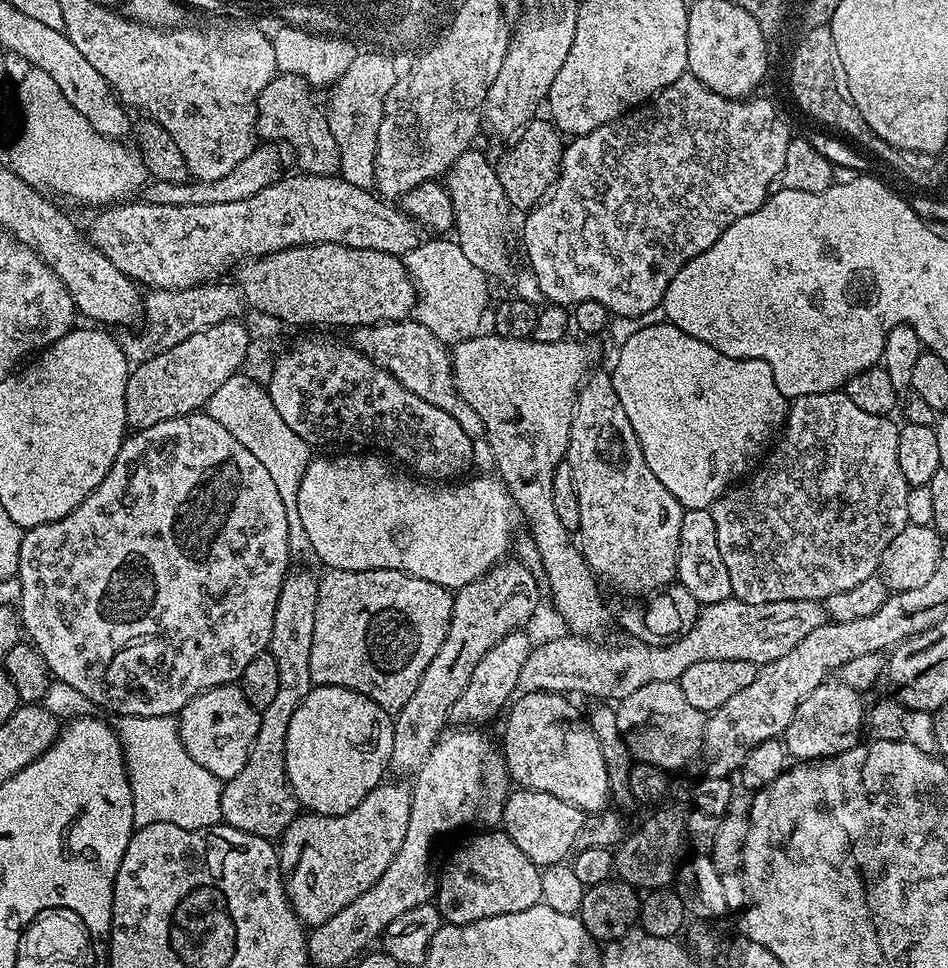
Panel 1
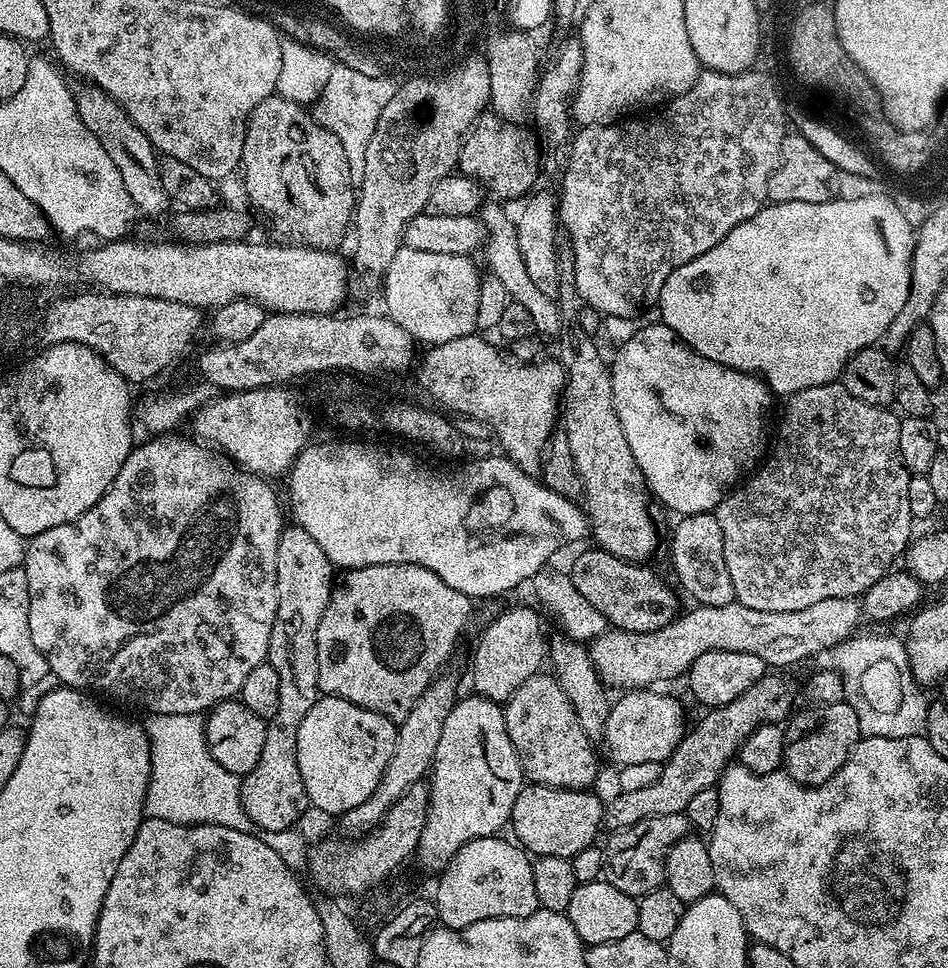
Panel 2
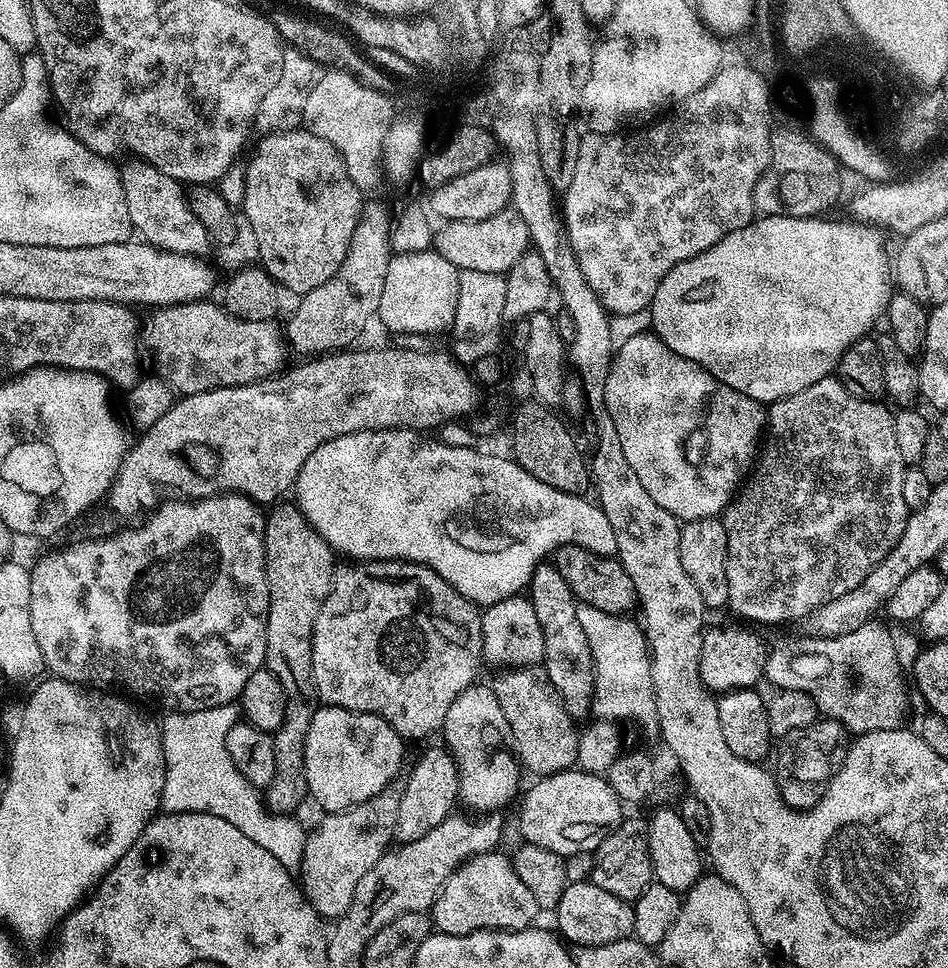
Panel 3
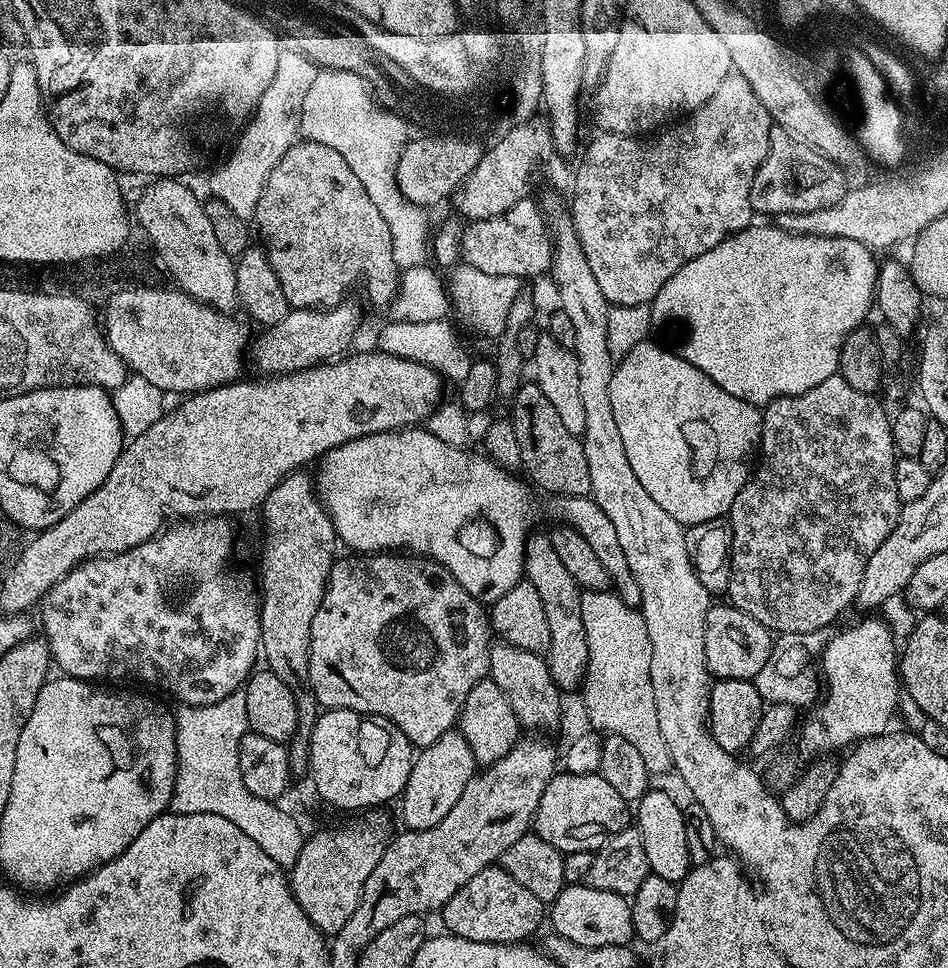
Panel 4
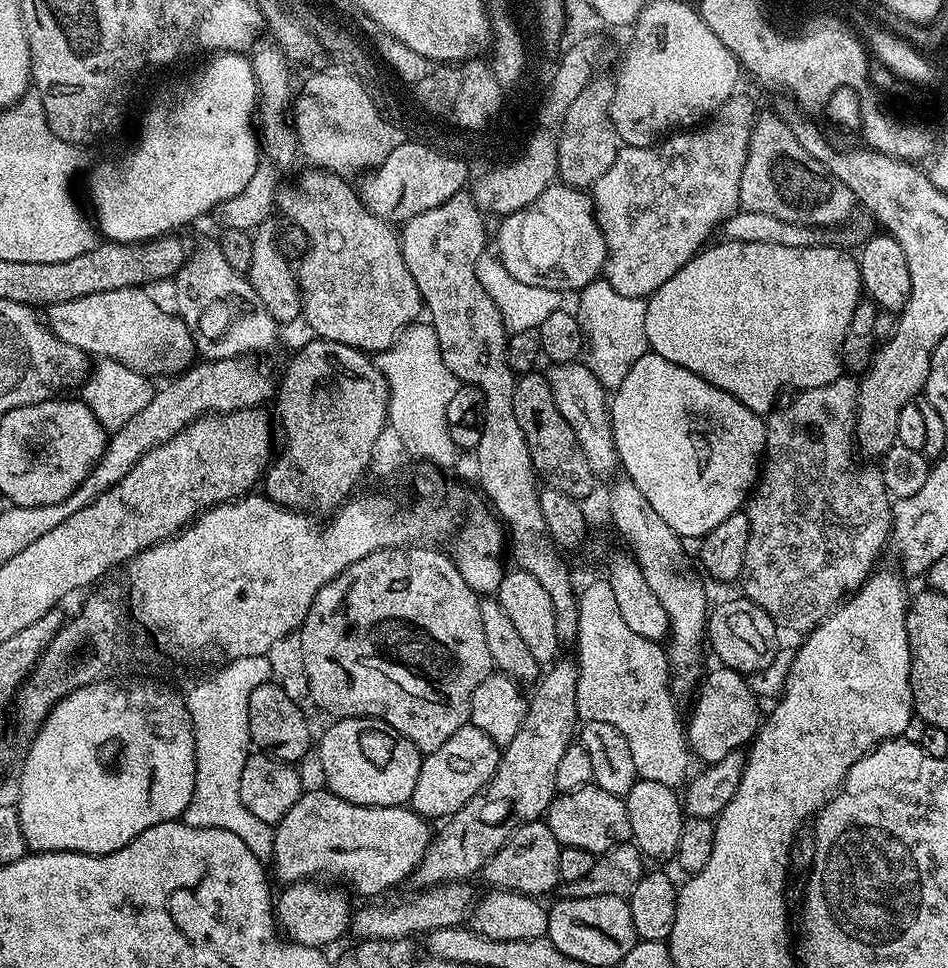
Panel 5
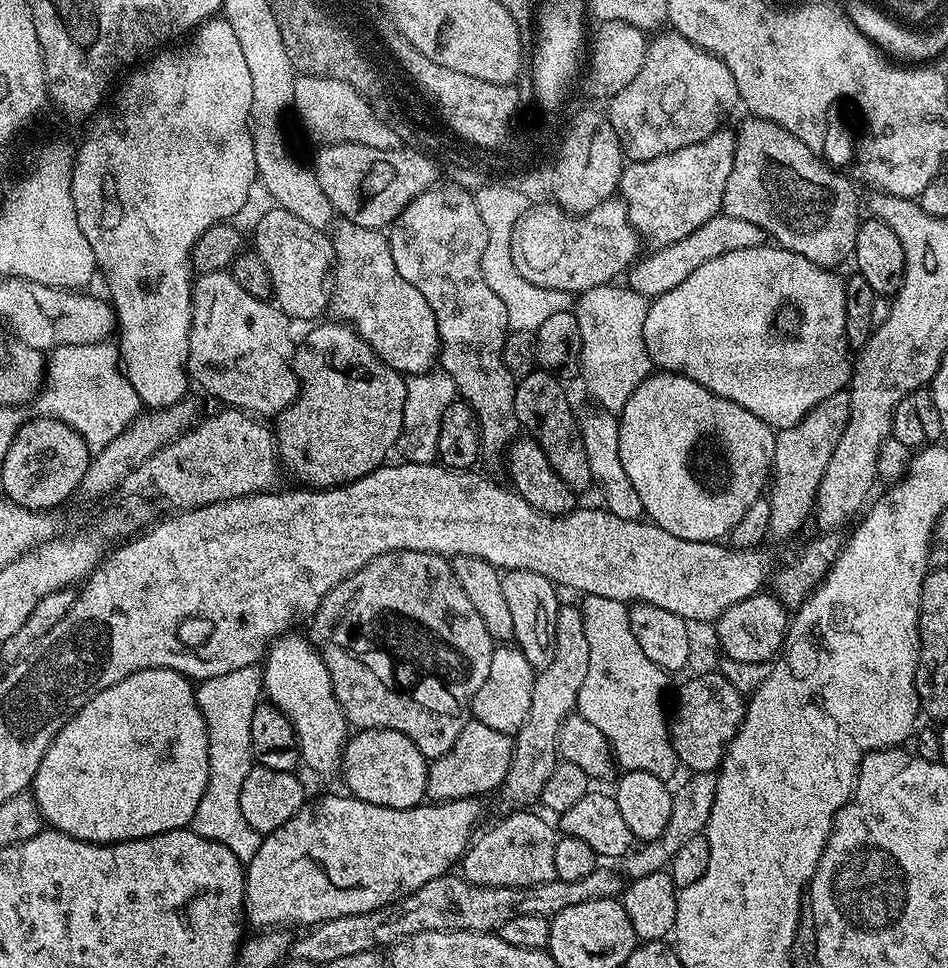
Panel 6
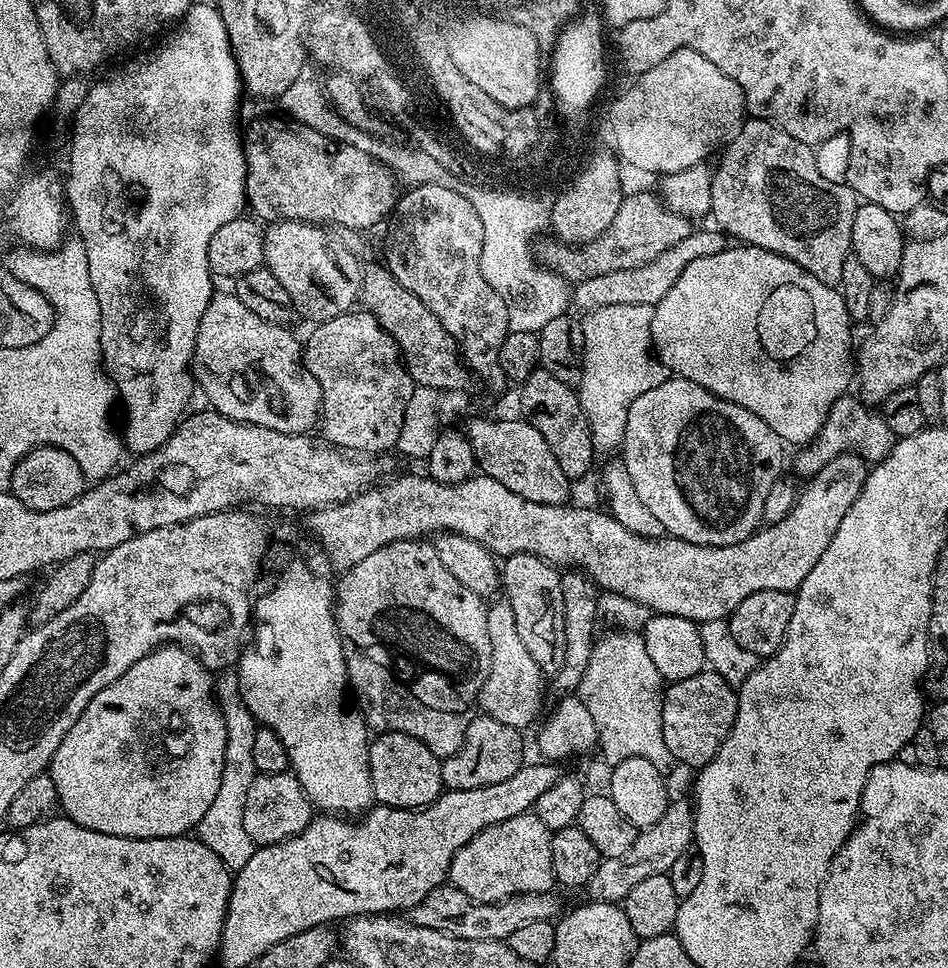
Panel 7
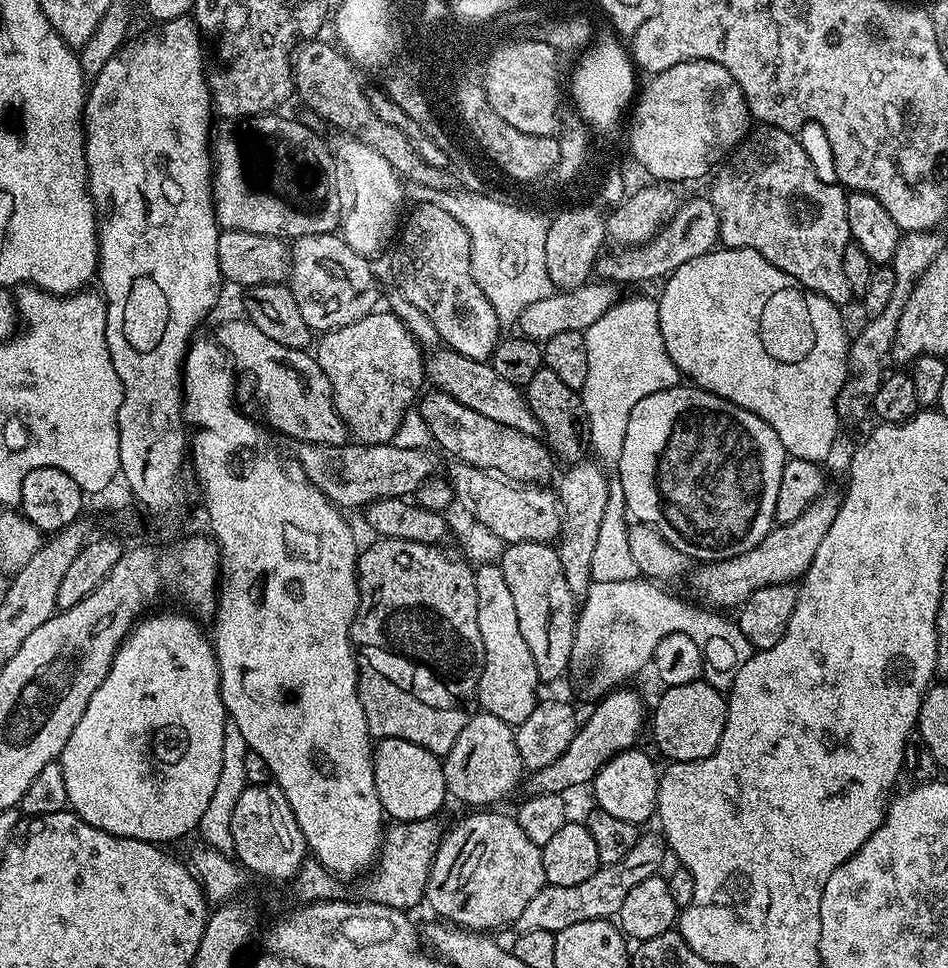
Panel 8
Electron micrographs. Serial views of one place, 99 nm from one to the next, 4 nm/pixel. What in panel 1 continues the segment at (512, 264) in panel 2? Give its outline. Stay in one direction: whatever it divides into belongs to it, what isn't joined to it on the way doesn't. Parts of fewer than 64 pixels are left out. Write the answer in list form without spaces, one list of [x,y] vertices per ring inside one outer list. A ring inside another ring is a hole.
[[[469,150],[460,155],[442,177],[444,189],[454,202],[454,239],[467,260],[488,278],[497,276],[508,280],[513,288],[515,299],[525,300],[537,306],[545,303],[538,278],[534,278],[532,269],[527,266],[515,268],[512,265],[512,248],[508,245],[508,199],[502,190],[502,182],[496,173],[495,163],[487,160],[477,150]],[[456,232],[456,233],[455,233]]]

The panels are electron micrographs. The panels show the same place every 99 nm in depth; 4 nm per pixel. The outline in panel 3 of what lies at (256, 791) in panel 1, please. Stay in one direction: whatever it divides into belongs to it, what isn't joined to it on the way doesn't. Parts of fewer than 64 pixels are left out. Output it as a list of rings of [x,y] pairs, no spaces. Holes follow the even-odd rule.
[[[292,502],[284,503],[277,503],[267,513],[264,521],[266,582],[270,590],[264,663],[282,682],[282,690],[286,690],[286,714],[282,718],[282,726],[278,726],[278,730],[274,733],[276,773],[268,783],[262,797],[268,811],[277,814],[292,814],[308,796],[308,783],[304,773],[304,747],[306,746],[306,734],[310,730],[310,722],[318,707],[314,670],[312,669],[312,635],[314,634],[314,622],[318,618],[318,610],[332,585],[334,553],[332,547],[314,530],[314,526],[308,524],[306,517],[300,513],[299,507]]]

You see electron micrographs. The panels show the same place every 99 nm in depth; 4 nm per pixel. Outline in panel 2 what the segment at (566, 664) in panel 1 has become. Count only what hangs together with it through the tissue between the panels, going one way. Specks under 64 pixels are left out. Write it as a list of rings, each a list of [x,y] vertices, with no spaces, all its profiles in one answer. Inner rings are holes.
[[[826,598],[826,602],[817,602],[802,610],[789,610],[785,613],[767,613],[752,610],[740,603],[733,602],[726,606],[692,606],[688,613],[677,615],[671,624],[662,630],[653,632],[622,632],[605,630],[601,636],[587,645],[586,651],[592,660],[592,667],[600,675],[600,681],[609,689],[648,690],[660,686],[663,680],[676,680],[687,673],[688,667],[710,650],[738,650],[746,654],[758,654],[765,666],[772,664],[784,668],[787,664],[796,664],[799,660],[814,658],[827,648],[833,648],[848,639],[857,631],[856,623],[862,620],[862,604],[856,598]]]

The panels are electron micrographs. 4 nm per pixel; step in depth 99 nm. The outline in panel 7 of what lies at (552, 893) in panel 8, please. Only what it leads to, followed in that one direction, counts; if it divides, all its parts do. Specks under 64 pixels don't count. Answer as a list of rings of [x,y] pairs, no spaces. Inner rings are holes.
[[[673,799],[668,805],[666,814],[654,822],[654,826],[639,829],[634,838],[634,846],[626,850],[618,858],[601,859],[598,870],[594,870],[594,878],[586,885],[586,892],[592,900],[604,900],[608,904],[623,902],[626,894],[638,886],[645,878],[651,876],[662,876],[667,874],[674,862],[682,856],[684,852],[693,847],[694,837],[692,835],[692,813],[693,805],[684,800]]]

